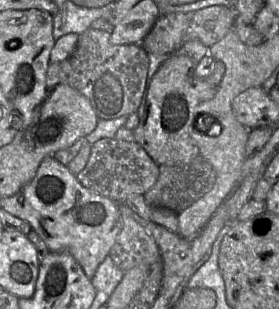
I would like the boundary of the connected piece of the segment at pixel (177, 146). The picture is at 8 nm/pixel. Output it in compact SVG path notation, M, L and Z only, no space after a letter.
M174 55L166 60L153 75L148 89L144 111L133 130L134 141L139 144L158 165L183 165L200 156L192 139L195 108L210 100L217 91L205 79L195 74L193 60L188 55Z

